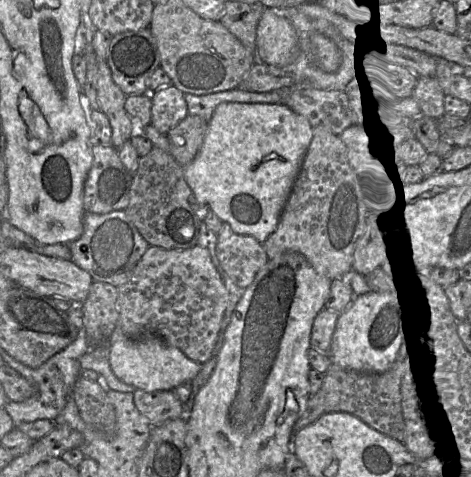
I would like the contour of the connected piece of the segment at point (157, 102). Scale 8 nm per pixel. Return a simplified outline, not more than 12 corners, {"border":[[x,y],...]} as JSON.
{"border":[[174,85],[151,96],[151,125],[167,134],[189,115]]}

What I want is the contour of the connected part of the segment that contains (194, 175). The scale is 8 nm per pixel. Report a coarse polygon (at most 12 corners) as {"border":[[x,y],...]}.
{"border":[[222,103],[185,180],[263,244],[311,143],[284,104]]}

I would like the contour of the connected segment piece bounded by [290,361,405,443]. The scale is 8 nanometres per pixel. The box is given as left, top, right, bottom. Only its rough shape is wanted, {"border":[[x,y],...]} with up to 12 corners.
{"border":[[396,361],[380,374],[331,363],[290,440],[322,415],[351,414],[403,443]]}

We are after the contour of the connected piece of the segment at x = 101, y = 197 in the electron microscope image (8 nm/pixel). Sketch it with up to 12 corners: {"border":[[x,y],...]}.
{"border":[[112,144],[95,146],[86,213],[125,210],[133,180]]}

